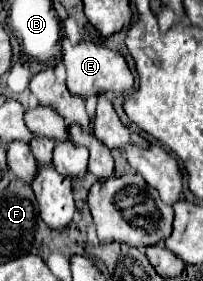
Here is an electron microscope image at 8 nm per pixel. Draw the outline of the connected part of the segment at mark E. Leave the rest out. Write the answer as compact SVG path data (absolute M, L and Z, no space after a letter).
M63 39L63 63L67 69L67 87L77 97L99 97L101 93L129 93L133 91L133 75L119 53L109 51L107 47L91 41L81 41L79 45L71 45L69 39Z

